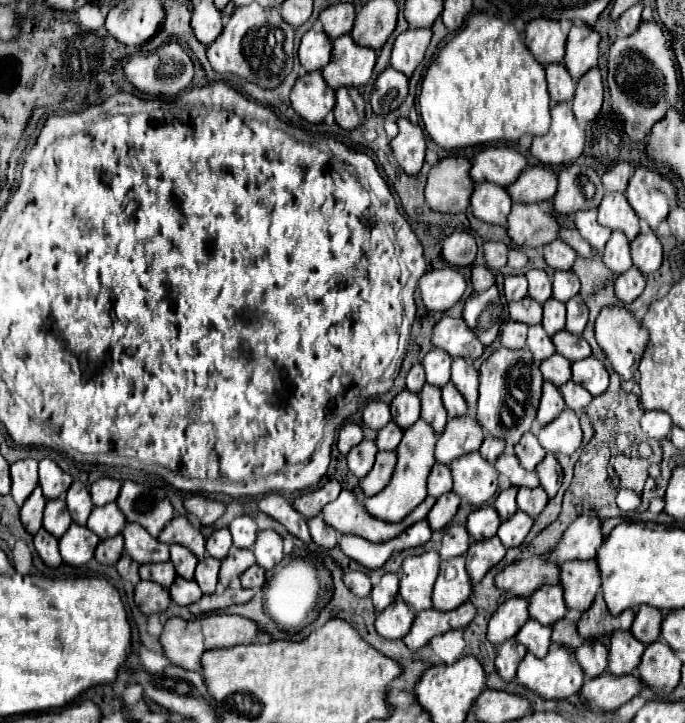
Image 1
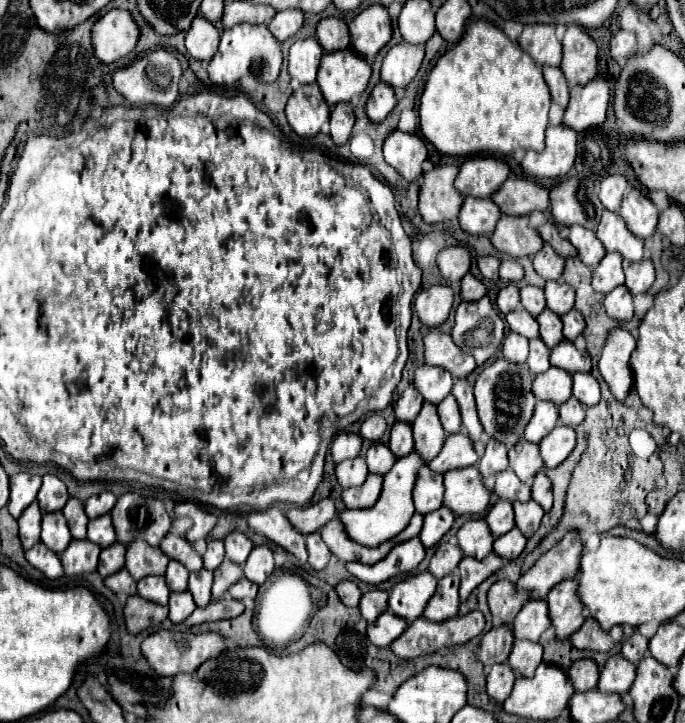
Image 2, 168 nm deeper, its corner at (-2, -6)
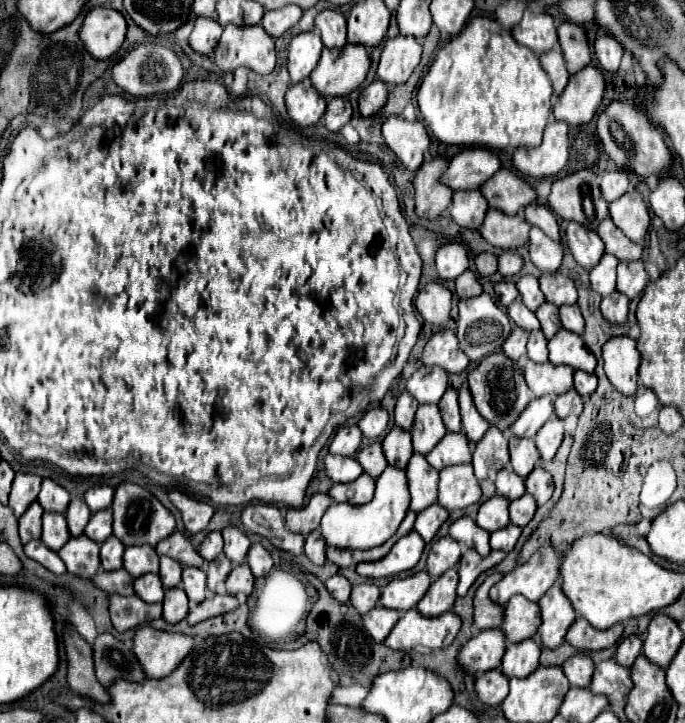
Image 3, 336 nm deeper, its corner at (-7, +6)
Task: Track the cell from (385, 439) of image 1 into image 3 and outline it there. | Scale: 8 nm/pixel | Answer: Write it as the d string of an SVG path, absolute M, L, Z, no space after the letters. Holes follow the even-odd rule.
M373 442L371 446L363 448L363 450L357 454L357 460L361 462L363 470L365 470L367 474L371 474L373 478L377 478L377 476L387 468L387 460L385 460L385 454L383 454L381 442Z

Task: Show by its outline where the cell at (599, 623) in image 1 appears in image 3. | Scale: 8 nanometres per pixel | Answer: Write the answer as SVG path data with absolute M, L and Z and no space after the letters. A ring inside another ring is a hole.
M577 618L569 628L565 640L579 650L591 652L591 650L611 648L615 642L621 640L621 634L623 634L623 624L615 624L609 630L597 630L585 618Z

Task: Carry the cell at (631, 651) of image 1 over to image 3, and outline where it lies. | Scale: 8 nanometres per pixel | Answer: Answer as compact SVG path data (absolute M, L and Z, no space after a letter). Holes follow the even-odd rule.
M609 658L609 660L603 660L601 664L597 664L593 682L591 682L591 690L595 694L609 696L619 688L625 688L625 692L629 692L633 688L631 668L621 666L615 658Z

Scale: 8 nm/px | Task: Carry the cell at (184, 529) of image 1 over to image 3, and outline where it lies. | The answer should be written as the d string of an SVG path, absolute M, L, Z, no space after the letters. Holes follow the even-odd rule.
M175 530L169 538L161 540L161 544L157 544L157 546L155 546L155 550L157 550L157 554L159 554L159 556L167 554L167 556L171 556L171 558L175 558L175 560L179 560L179 562L181 562L181 564L185 564L185 566L201 568L201 566L205 564L205 560L201 558L201 554L193 548L193 544L191 544L189 536L187 536L187 534L183 534L183 532L179 532L179 530Z

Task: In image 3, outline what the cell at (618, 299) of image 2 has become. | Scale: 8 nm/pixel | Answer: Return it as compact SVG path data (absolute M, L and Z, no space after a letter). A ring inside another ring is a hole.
M615 290L613 294L609 294L601 300L601 312L605 318L613 320L615 324L623 324L627 320L627 312L629 312L629 298L625 298L623 292Z

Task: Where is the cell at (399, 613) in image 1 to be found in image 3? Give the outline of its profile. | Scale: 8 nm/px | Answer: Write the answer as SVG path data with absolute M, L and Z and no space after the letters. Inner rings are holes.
M377 606L377 608L373 608L371 612L367 612L367 614L363 616L363 624L365 624L367 632L369 632L377 642L383 642L383 640L389 636L393 624L397 624L399 618L401 618L401 612L393 612L391 608Z

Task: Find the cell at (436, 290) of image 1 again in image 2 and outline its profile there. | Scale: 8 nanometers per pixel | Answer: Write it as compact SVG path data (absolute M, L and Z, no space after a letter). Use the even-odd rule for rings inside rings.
M432 286L428 290L418 292L414 298L414 312L418 314L420 322L428 328L438 328L450 314L454 302L454 292L448 286Z

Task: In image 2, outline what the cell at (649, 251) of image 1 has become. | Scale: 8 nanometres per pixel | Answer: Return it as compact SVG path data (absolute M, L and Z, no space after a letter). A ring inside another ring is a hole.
M624 260L622 268L624 268L624 276L626 276L624 286L628 286L628 292L632 296L648 292L648 288L654 282L652 260L642 260L642 262L628 262L628 260Z

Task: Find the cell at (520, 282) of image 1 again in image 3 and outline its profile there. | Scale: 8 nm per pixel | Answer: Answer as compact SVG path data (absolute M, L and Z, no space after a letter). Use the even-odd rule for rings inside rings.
M513 280L497 282L495 284L495 294L499 298L499 304L503 304L503 306L509 306L509 304L513 304L519 298L519 290L517 290Z

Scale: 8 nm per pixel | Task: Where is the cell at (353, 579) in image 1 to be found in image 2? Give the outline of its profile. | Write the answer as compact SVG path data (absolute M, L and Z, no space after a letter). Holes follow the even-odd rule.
M338 582L336 592L340 596L340 602L346 606L358 606L360 596L362 596L362 592L358 590L358 586L354 582Z

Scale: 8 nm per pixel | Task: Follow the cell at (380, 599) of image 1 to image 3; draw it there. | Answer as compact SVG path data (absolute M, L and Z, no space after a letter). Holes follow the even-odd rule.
M359 584L359 586L353 586L353 592L351 592L351 604L361 612L369 612L371 608L375 608L379 604L379 598L381 598L381 590L375 586L375 584Z

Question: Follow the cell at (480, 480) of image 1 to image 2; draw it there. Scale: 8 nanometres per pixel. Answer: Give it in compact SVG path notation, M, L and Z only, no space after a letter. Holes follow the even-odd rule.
M474 466L444 474L444 506L456 516L472 516L488 510L490 492Z

